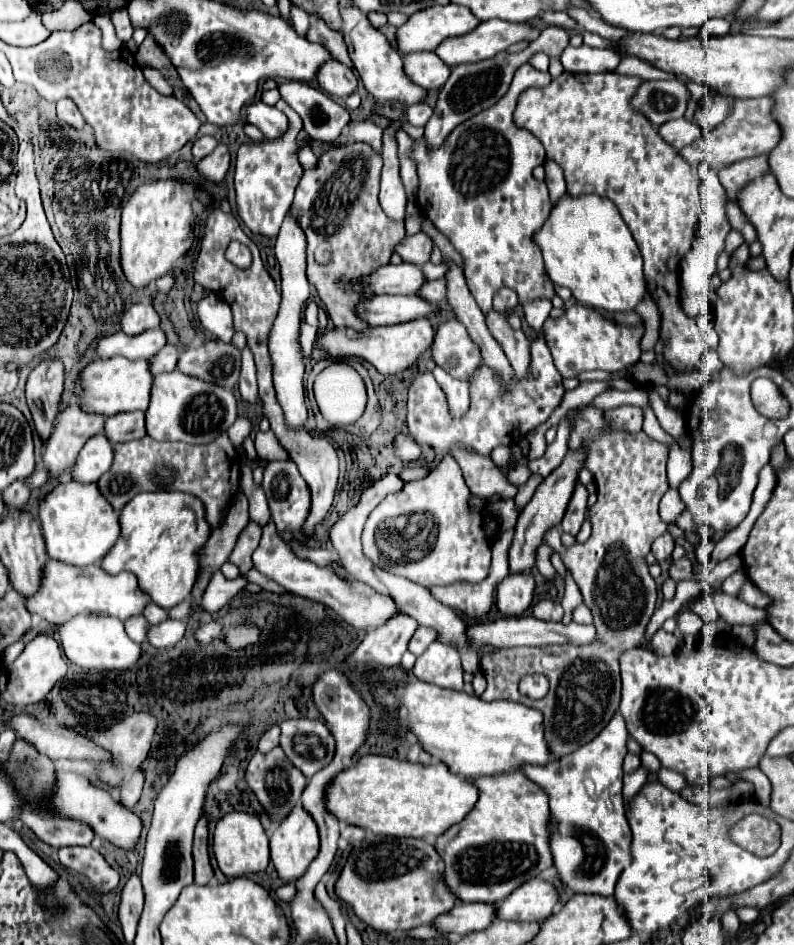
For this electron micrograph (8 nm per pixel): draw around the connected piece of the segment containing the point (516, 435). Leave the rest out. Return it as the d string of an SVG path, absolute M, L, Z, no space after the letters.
M543 339L531 343L531 369L529 377L521 383L517 381L511 393L503 395L499 391L499 379L491 369L481 365L477 373L471 377L471 407L465 417L453 419L445 401L443 391L431 373L419 375L409 387L407 401L407 425L417 443L429 445L435 451L447 451L449 445L461 441L473 447L481 455L489 455L497 445L515 445L519 443L531 429L545 423L553 409L559 405L565 389L561 385L561 375L553 363L549 347Z

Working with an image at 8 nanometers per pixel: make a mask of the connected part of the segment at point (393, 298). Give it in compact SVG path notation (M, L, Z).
M375 295L357 303L357 315L369 325L395 325L429 317L435 309L417 295Z

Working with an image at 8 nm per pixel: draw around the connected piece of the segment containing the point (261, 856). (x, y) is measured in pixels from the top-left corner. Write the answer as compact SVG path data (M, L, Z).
M233 811L227 813L213 831L213 853L219 869L227 877L243 877L249 873L265 871L265 867L269 865L269 839L261 821L255 815Z

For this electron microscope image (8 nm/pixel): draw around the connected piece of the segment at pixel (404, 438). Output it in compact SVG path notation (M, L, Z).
M399 435L395 443L397 443L397 455L401 461L417 461L421 457L421 449L415 445L411 435Z

